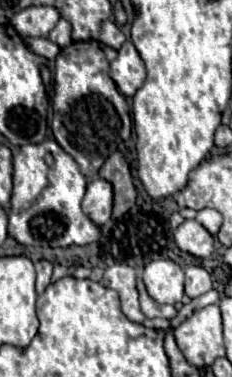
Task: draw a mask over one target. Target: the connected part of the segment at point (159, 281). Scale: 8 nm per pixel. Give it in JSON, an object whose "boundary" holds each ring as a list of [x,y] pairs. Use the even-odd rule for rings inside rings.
{"boundary":[[[155,260],[145,266],[143,282],[159,304],[177,304],[183,298],[183,270],[171,260]]]}

